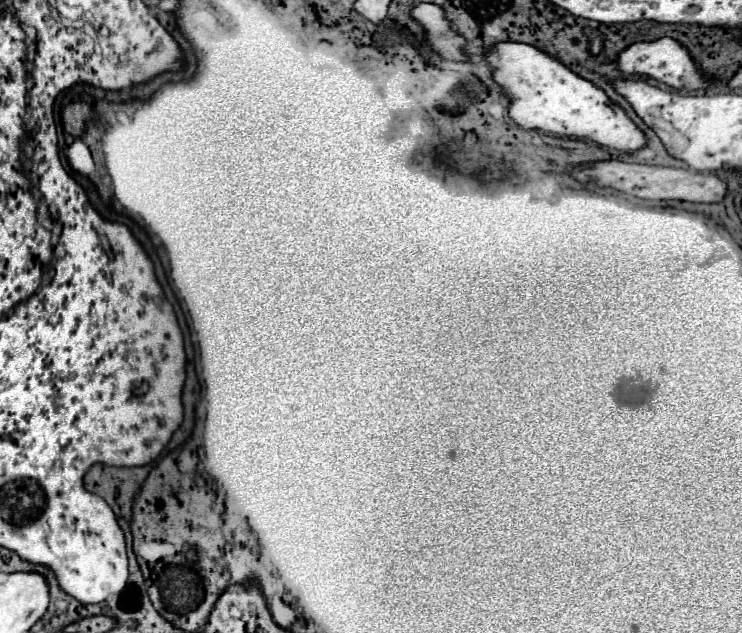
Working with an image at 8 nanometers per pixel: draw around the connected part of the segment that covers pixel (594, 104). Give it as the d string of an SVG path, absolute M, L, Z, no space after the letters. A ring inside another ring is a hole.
M502 42L488 56L494 66L496 84L512 98L510 118L524 130L540 130L568 138L590 138L600 146L634 152L646 144L646 136L626 116L626 112L608 100L608 96L592 82L576 76L564 64L534 46L518 42Z

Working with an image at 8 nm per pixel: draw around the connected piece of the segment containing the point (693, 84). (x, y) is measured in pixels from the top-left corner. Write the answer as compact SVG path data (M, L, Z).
M660 38L660 40L654 40L654 42L636 42L636 44L628 46L626 50L620 52L618 66L620 66L622 72L644 74L644 76L656 78L656 80L660 80L666 86L672 86L676 90L680 90L680 88L698 90L698 88L712 86L712 82L704 80L702 74L696 70L696 64L690 58L688 50L682 44L678 44L676 40L672 40L672 38Z

